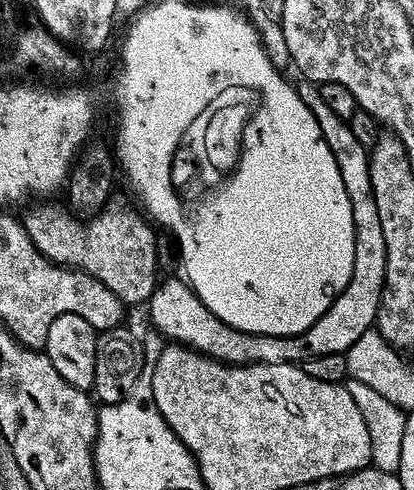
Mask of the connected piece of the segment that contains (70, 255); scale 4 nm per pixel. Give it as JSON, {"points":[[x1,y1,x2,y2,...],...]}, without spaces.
{"points":[[42,203,39,209,31,211,21,218,30,241,40,255,52,263,64,265,68,269,81,269,92,275,122,300,123,306,138,305,149,302,154,288,160,284,157,267,156,229,137,208,125,209,118,205,107,207,96,216,83,219,69,208,61,209,58,205]]}

